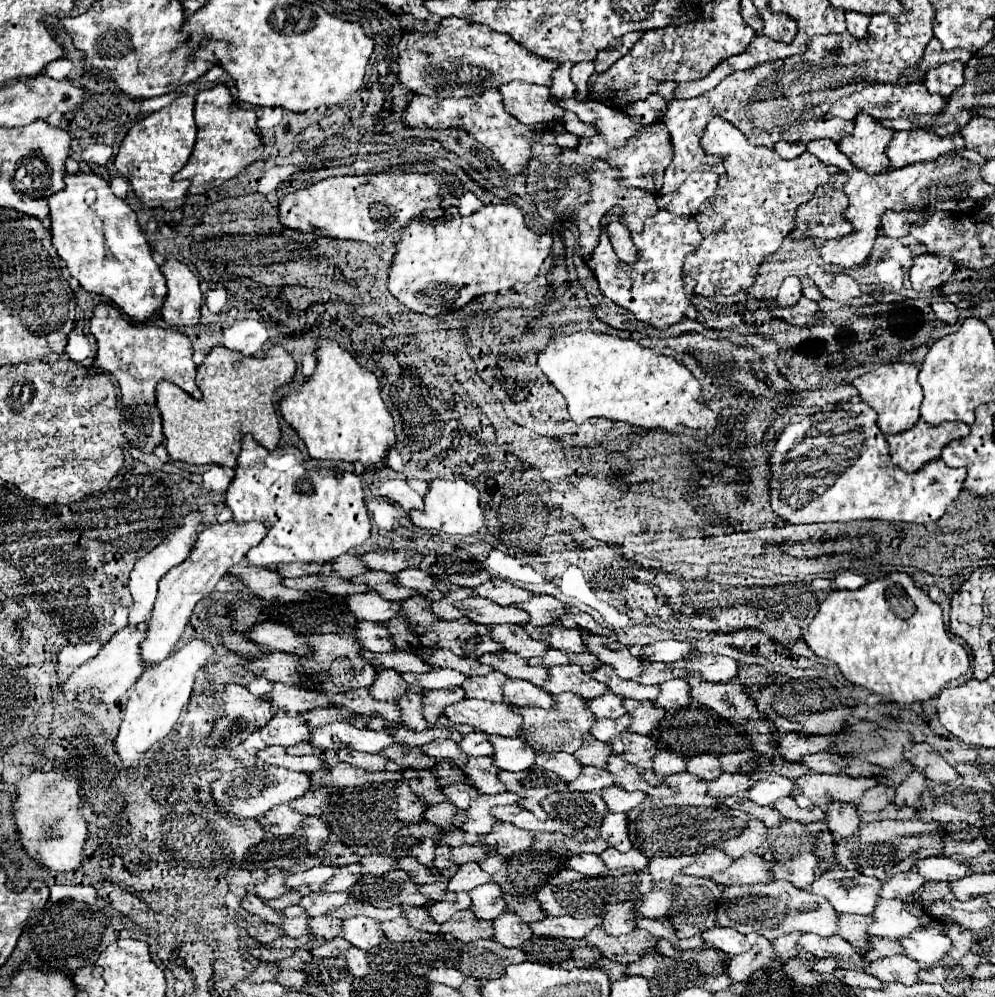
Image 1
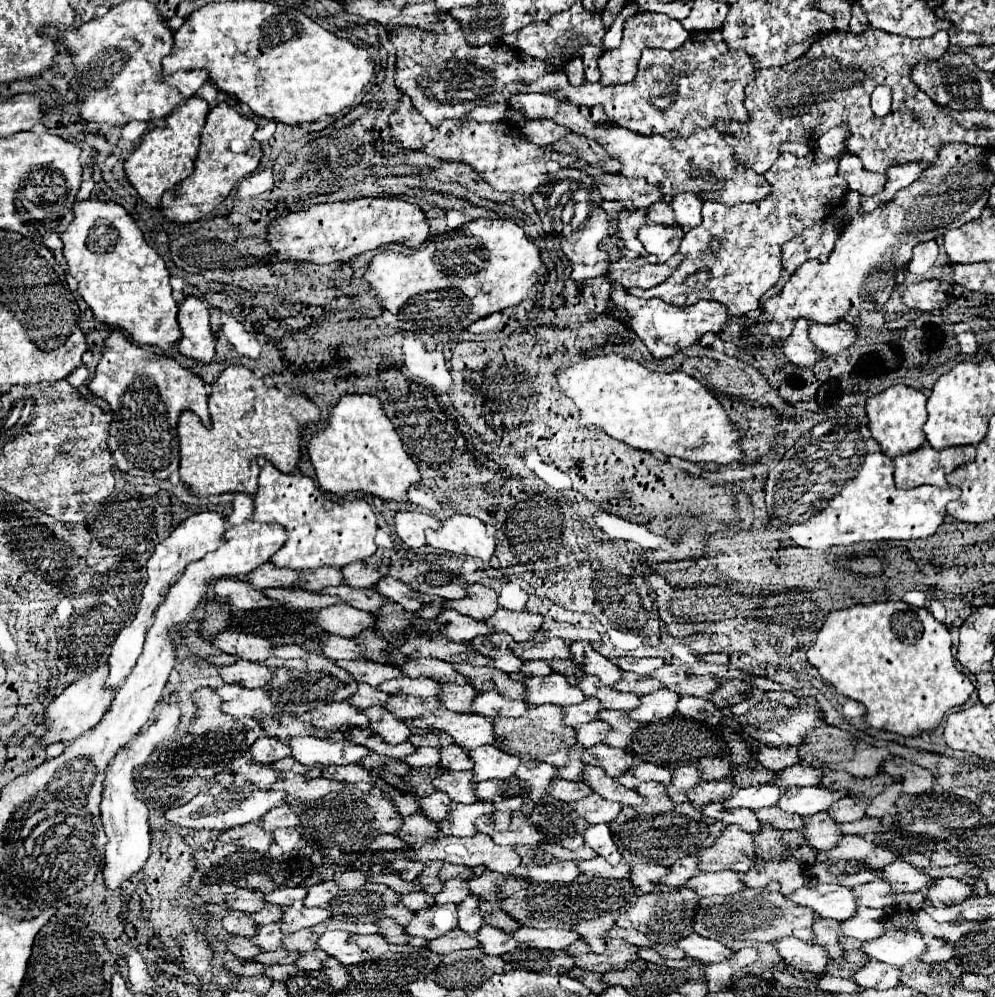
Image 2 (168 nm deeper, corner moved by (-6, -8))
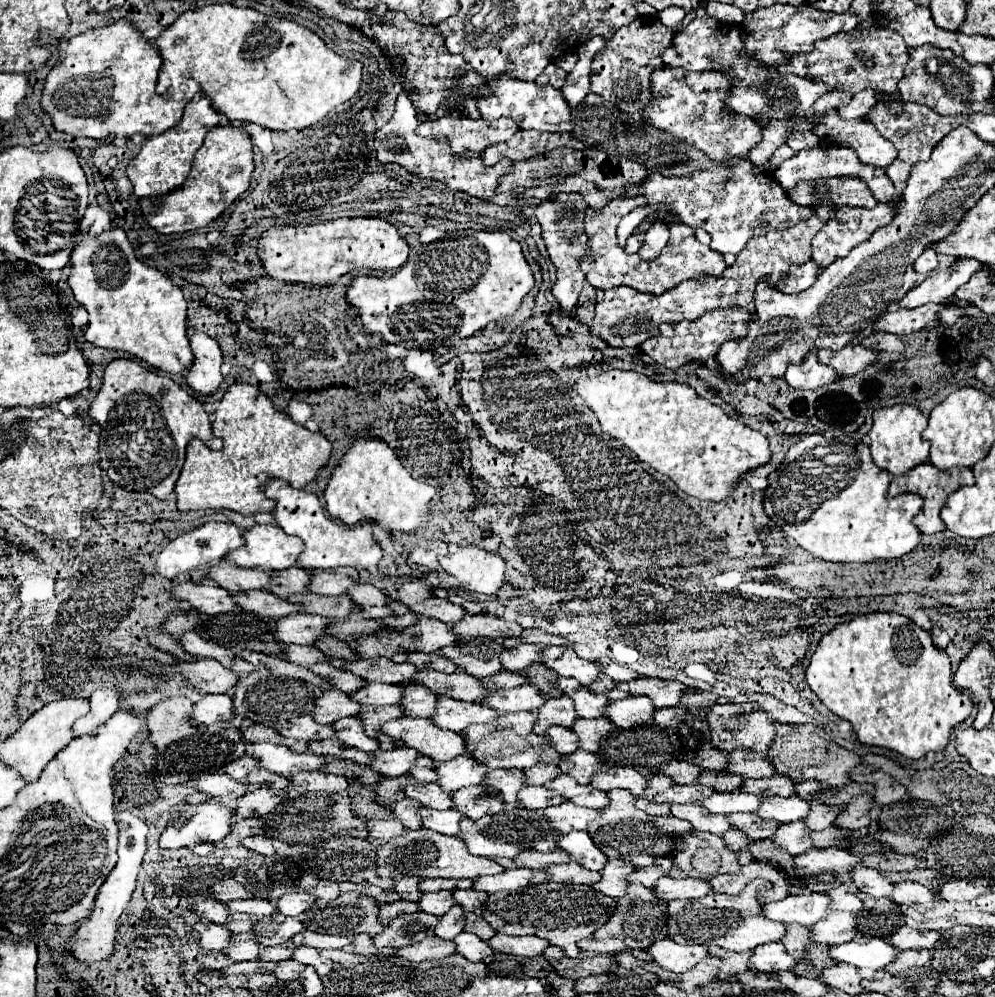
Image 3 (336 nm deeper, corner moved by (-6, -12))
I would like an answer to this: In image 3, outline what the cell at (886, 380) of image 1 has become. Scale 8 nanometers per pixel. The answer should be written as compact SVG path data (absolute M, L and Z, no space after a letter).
M894 404L890 408L878 408L872 412L874 424L870 430L870 450L872 450L872 458L874 462L888 470L890 474L904 474L906 470L910 470L912 466L918 466L922 462L928 460L928 450L930 450L930 442L926 442L922 438L922 432L928 424L928 418L914 406L908 404Z

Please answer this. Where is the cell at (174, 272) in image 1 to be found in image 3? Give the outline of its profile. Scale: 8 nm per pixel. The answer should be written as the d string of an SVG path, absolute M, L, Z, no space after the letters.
M190 330L188 340L194 352L194 362L190 370L186 370L186 382L196 392L212 394L222 382L220 346L206 332L198 332L198 330Z

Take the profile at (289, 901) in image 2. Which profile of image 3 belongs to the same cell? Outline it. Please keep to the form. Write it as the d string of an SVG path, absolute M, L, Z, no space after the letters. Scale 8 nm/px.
M262 898L228 902L228 908L234 910L234 912L252 914L252 916L256 916L256 918L262 918L262 916L268 916L268 914L274 914L274 912L276 912L276 904L274 904L274 902L268 902L268 900L262 900Z

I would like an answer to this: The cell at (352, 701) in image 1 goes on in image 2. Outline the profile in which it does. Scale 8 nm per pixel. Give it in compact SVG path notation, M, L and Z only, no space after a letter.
M338 702L338 704L322 704L316 710L312 710L310 716L312 726L328 730L328 732L346 732L350 728L366 728L368 718L352 708L348 702Z

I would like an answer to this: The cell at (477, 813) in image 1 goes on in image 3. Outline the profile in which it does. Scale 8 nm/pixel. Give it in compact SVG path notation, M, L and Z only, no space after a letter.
M456 808L450 810L420 810L422 816L422 824L428 830L434 830L438 834L446 834L446 836L460 836L460 822L464 818L462 812L458 812Z

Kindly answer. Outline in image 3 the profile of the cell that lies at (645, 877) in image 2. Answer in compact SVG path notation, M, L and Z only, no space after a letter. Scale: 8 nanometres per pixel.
M608 860L606 868L602 870L602 880L594 884L596 890L600 890L602 894L614 896L614 898L622 898L628 892L628 876L632 874L632 870L636 870L634 864L626 862L626 860Z

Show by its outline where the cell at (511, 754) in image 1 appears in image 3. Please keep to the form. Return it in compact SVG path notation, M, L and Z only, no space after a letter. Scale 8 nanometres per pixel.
M462 754L454 760L448 762L438 762L436 764L436 772L438 772L438 784L446 790L446 792L456 792L464 786L476 786L476 784L484 784L486 780L486 772L488 766L468 758L468 754Z

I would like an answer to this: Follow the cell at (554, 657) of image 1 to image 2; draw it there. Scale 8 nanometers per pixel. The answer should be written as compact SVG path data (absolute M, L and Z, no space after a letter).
M526 662L520 668L522 676L548 676L552 672L552 668L548 666L548 662Z

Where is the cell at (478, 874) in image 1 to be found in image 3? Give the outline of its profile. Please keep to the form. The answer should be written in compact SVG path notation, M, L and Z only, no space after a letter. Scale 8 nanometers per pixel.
M440 890L440 892L430 892L420 898L420 908L428 914L444 916L450 908L454 906L454 898L450 890Z

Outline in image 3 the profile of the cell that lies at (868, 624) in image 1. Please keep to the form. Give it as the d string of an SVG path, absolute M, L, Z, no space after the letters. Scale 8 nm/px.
M894 612L860 614L850 622L836 624L822 636L816 652L812 654L810 666L806 668L806 682L834 714L852 722L862 744L890 748L914 760L922 758L930 750L944 750L952 728L964 722L974 708L970 696L954 686L950 658L932 642L930 632L910 618Z

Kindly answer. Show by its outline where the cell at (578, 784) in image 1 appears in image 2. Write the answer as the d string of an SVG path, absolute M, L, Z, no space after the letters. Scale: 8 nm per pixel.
M556 780L548 788L550 796L562 802L576 802L578 798L588 796L592 790L584 782L566 782L566 780Z

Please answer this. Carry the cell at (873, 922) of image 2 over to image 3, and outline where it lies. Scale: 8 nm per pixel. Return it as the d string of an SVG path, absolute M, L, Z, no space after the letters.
M832 912L812 928L812 940L818 944L844 944L852 940L856 930L856 914L852 912Z

